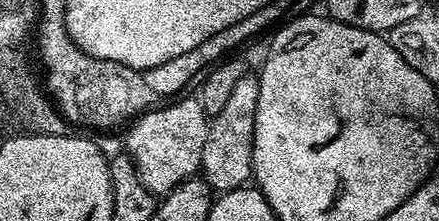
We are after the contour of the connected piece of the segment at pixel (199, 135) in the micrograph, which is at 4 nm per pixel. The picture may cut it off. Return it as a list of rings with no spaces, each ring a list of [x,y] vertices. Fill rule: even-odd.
[[[186,96],[173,100],[173,105],[164,103],[161,109],[153,107],[147,110],[130,125],[127,156],[136,164],[144,186],[154,195],[168,193],[201,172],[202,147],[206,147],[210,118],[202,111],[195,96]]]

